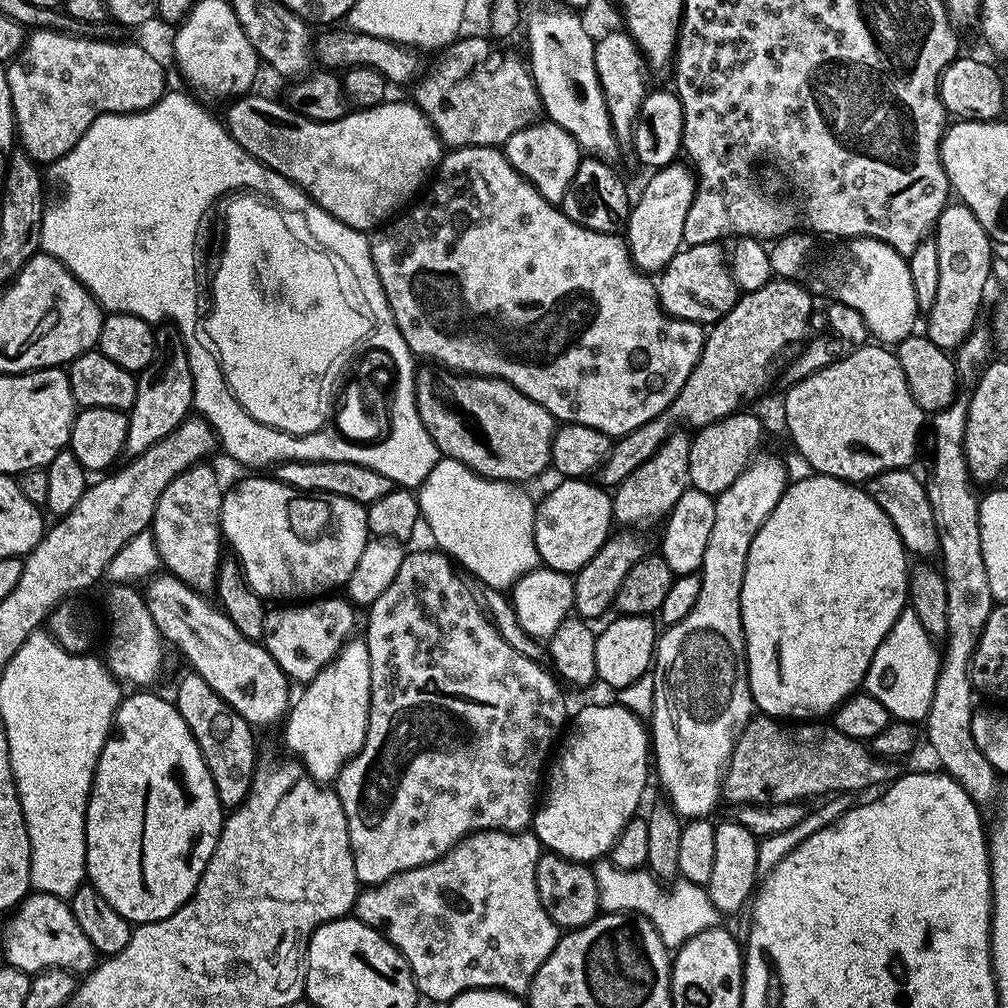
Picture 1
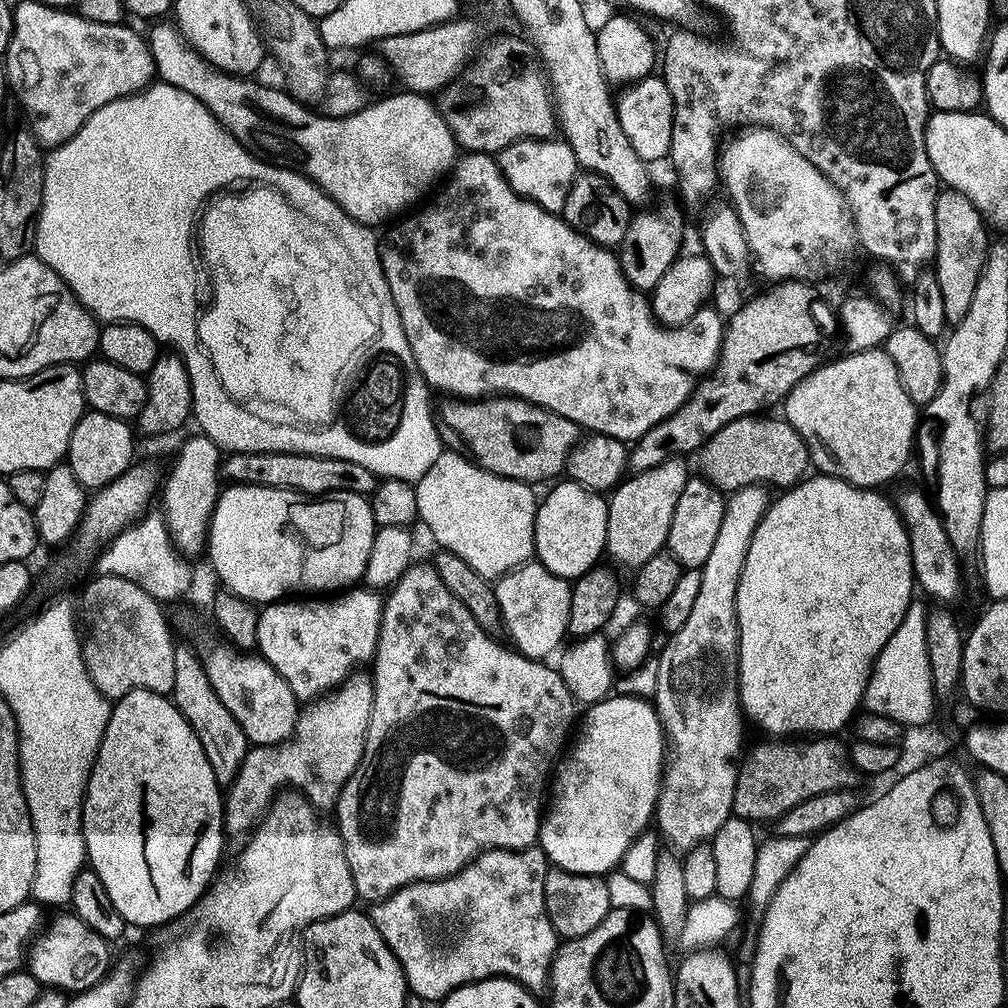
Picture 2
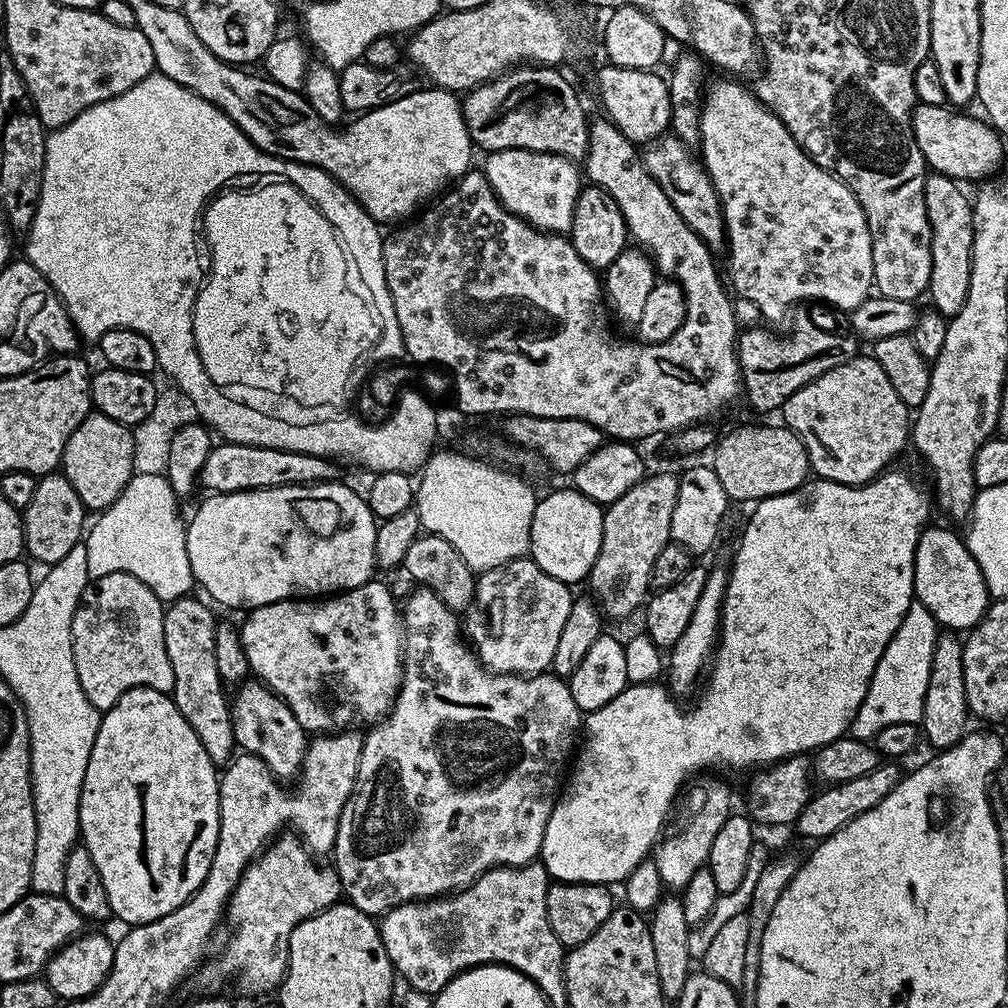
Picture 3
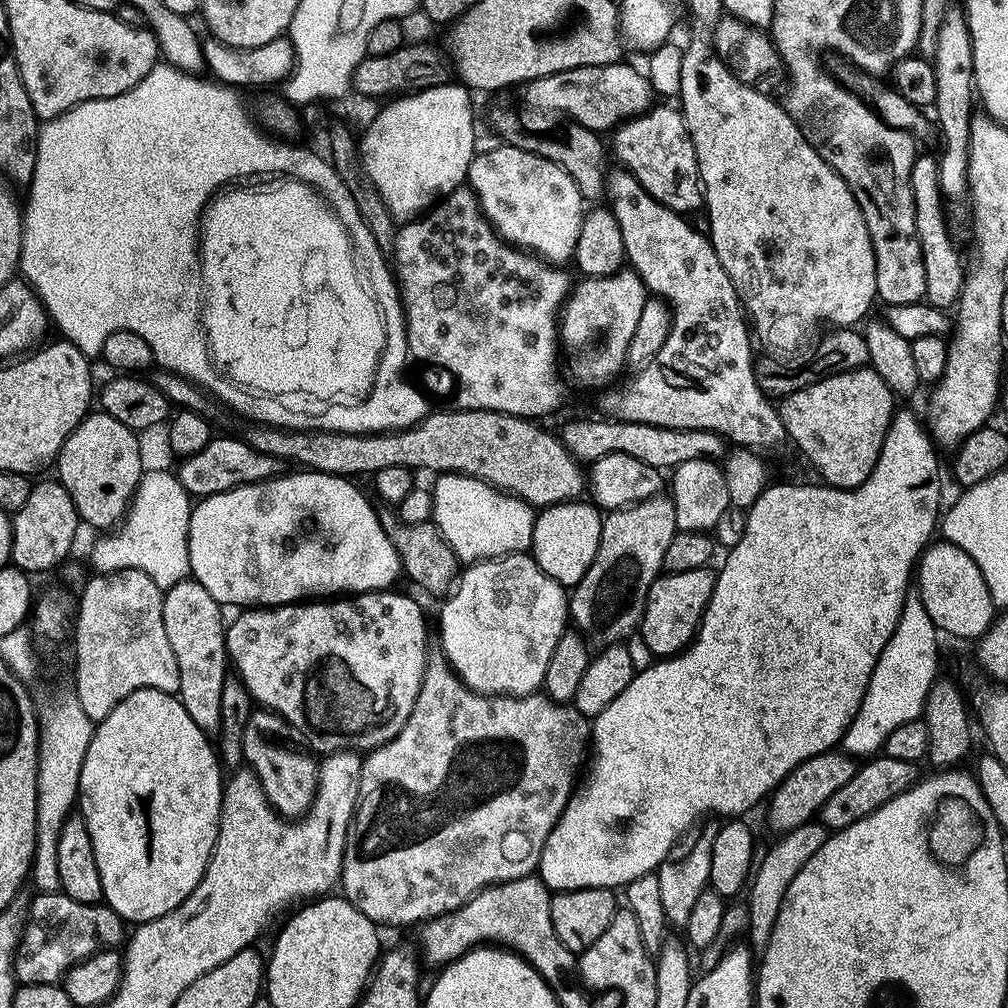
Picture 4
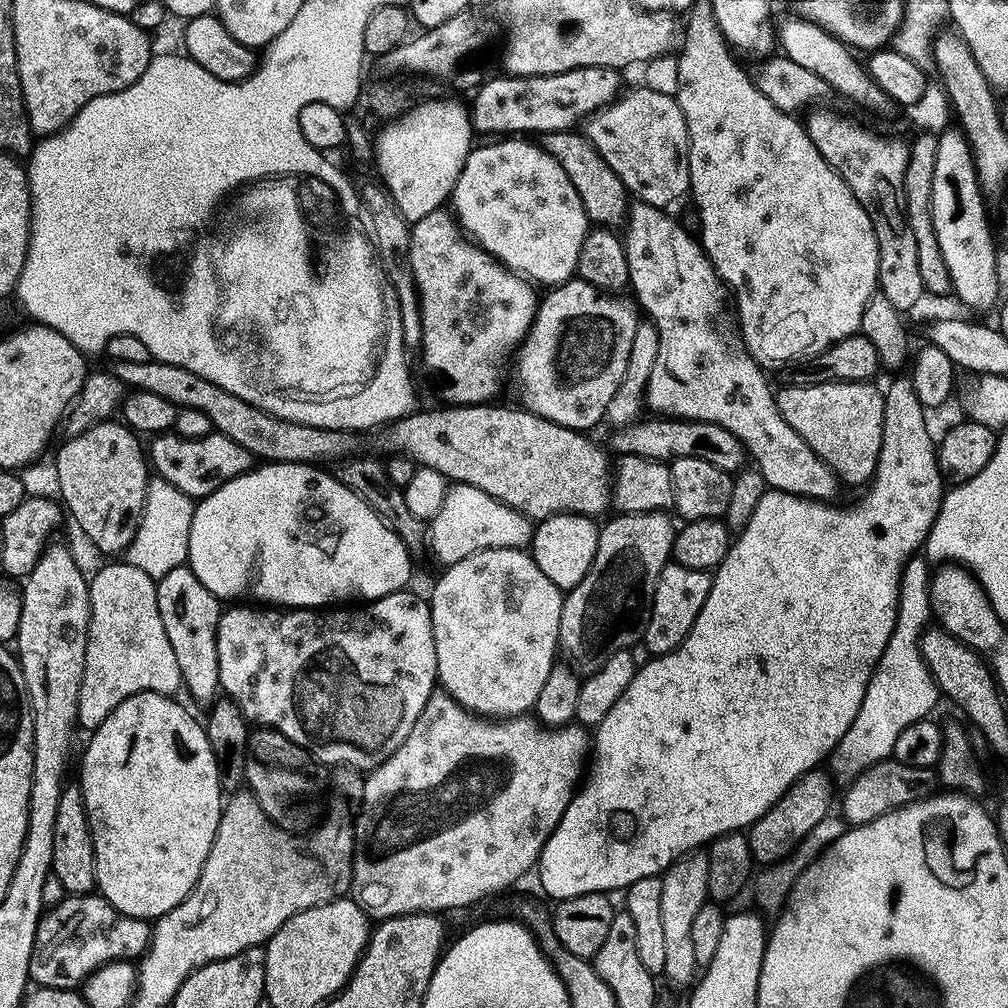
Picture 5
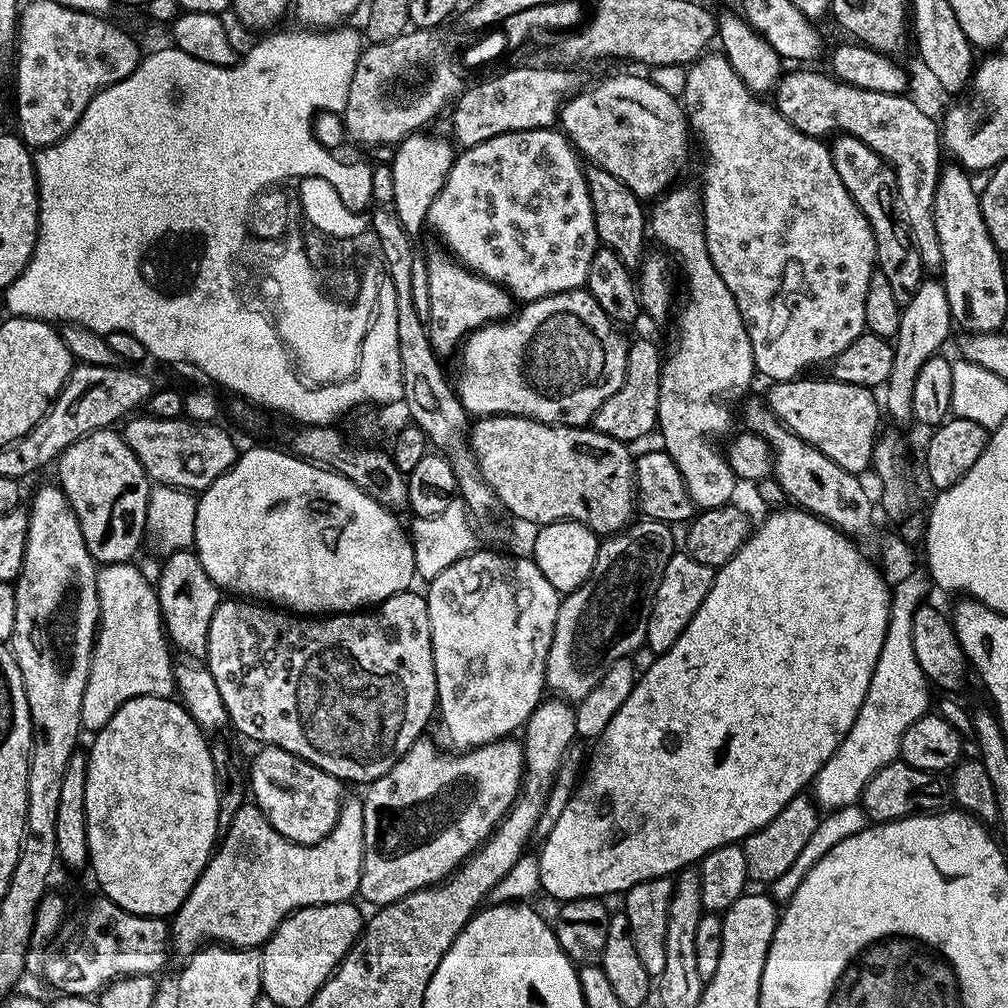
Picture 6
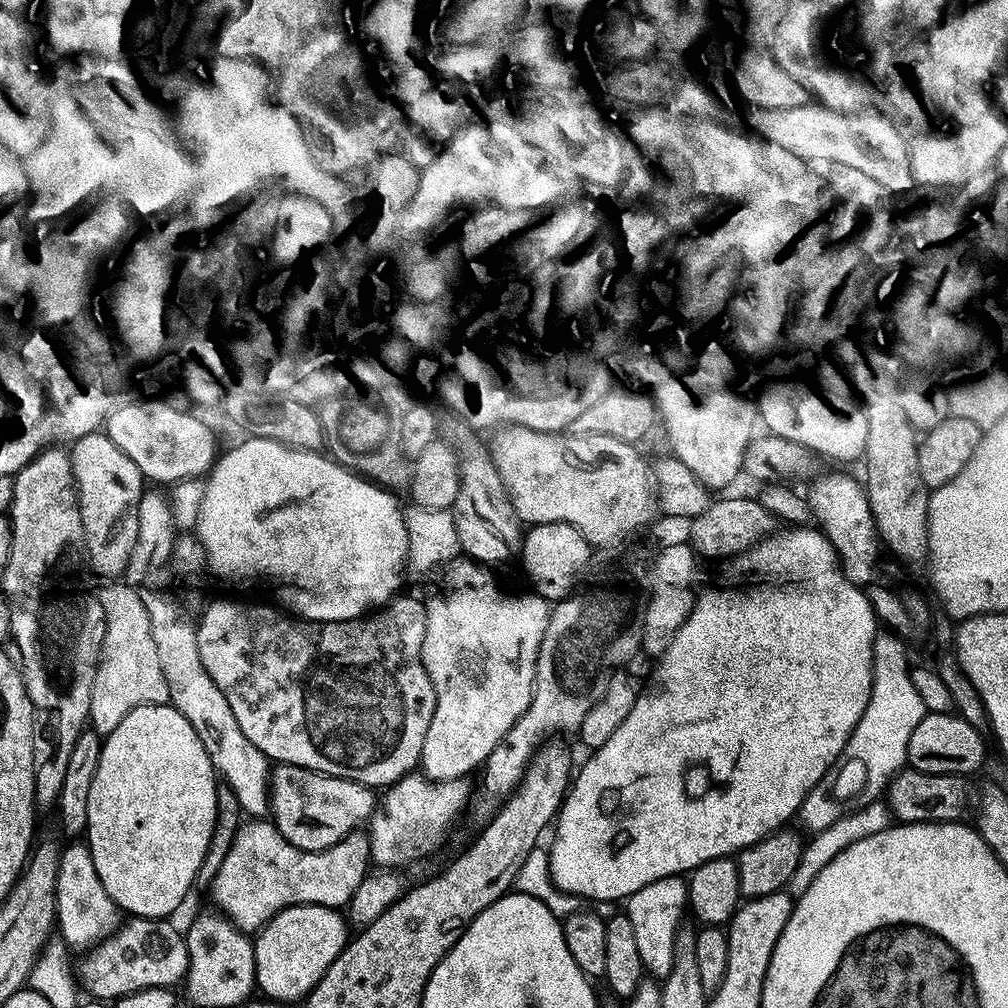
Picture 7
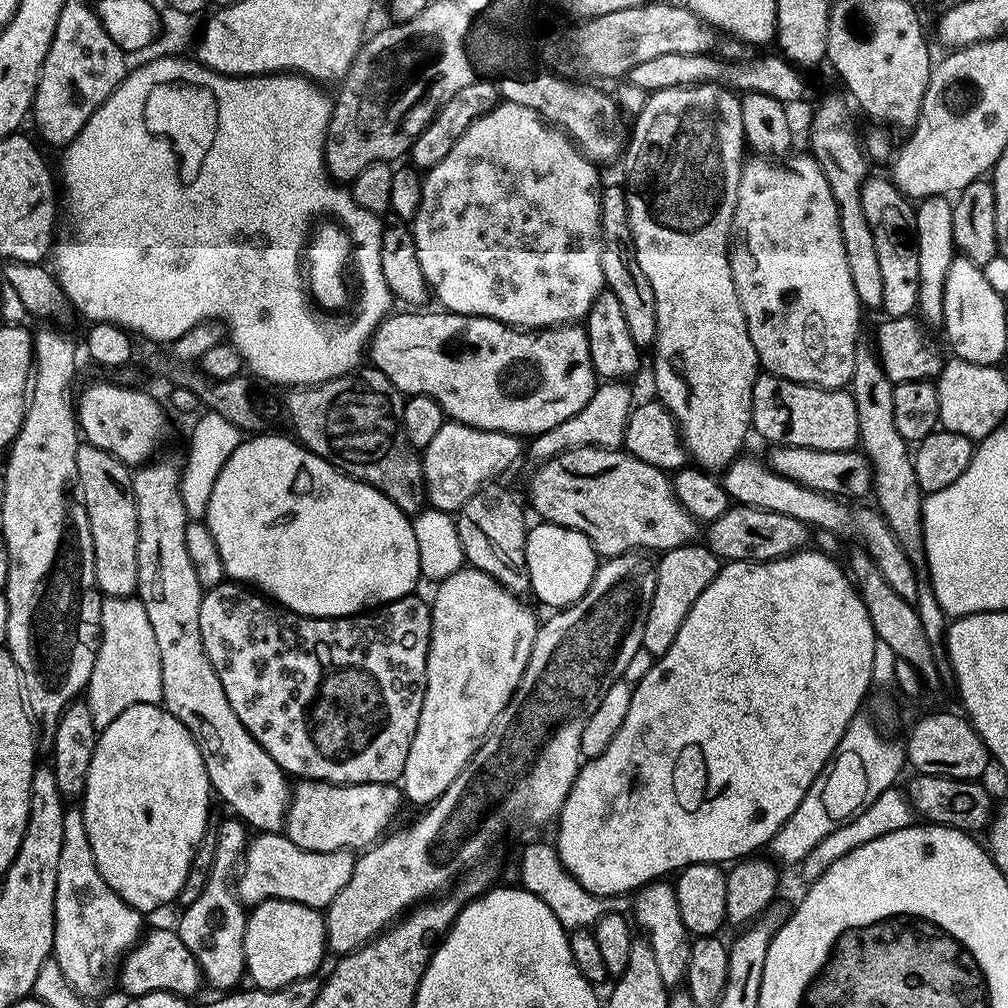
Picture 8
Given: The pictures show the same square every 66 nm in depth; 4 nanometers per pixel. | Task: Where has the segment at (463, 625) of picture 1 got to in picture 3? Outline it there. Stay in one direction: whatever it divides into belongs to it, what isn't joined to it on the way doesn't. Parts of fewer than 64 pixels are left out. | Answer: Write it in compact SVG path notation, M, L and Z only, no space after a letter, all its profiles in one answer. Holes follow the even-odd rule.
M420 586L415 590L417 592L410 593L408 601L402 604L404 678L396 701L409 706L440 704L440 712L444 712L444 716L452 716L452 720L492 716L492 720L500 720L500 724L512 724L512 728L524 736L528 756L524 756L524 764L520 764L520 768L516 768L516 772L512 772L512 776L508 776L496 792L452 792L452 788L448 788L448 780L444 780L440 772L432 772L428 788L420 788L420 792L412 792L412 788L408 788L408 800L412 800L412 808L416 808L416 816L420 816L416 836L412 836L400 852L388 852L388 856L376 856L376 860L360 860L360 864L352 864L352 868L335 868L347 903L373 918L383 916L399 904L409 904L411 900L431 900L458 892L473 884L490 868L520 868L533 863L540 855L546 822L550 822L550 814L562 791L562 777L573 759L582 732L580 707L561 677L555 674L513 676L485 668L462 631L461 617L428 588Z

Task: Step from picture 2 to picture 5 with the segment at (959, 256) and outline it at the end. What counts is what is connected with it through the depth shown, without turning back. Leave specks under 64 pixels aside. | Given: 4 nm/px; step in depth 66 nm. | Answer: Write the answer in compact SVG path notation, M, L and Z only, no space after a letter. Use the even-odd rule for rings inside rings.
M929 134L917 136L916 141L911 141L908 168L904 172L904 193L908 195L908 221L914 230L914 238L918 242L918 268L922 270L925 293L929 297L944 296L952 292L952 279L950 270L946 268L946 258L942 258L942 250L939 249L932 221L932 183L934 182L936 136Z

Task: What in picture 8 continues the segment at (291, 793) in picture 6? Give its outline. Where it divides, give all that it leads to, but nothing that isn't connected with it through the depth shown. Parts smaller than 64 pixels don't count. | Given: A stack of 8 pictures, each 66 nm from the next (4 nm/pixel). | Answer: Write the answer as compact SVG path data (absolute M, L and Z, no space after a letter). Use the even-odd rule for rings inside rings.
M300 780L294 788L294 799L288 805L284 834L300 849L330 853L364 850L377 843L389 831L388 823L402 805L402 792L391 784L326 784L318 780Z

